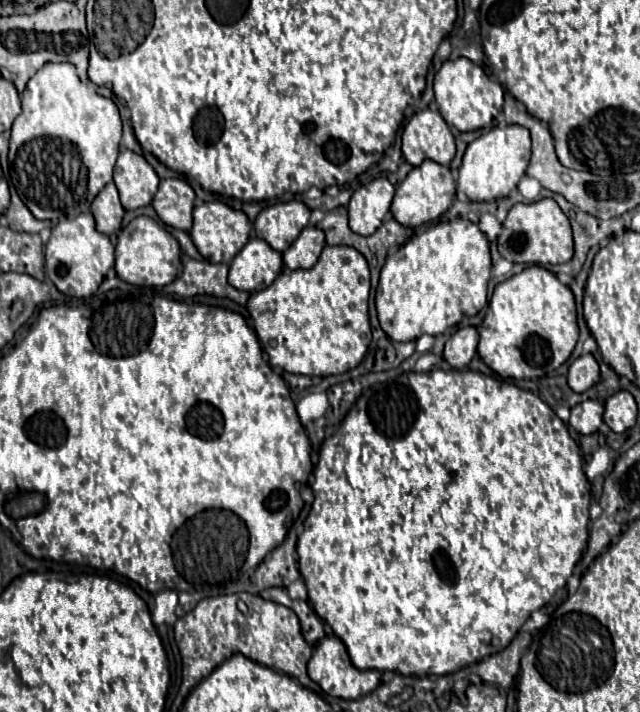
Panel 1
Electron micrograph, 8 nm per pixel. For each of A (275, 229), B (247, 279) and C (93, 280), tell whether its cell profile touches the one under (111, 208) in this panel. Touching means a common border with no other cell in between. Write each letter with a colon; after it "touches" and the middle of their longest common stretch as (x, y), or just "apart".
A: apart
B: apart
C: touches (95, 225)

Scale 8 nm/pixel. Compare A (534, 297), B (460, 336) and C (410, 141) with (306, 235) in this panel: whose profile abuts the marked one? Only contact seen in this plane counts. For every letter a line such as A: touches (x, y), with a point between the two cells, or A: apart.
A: apart
B: apart
C: apart

